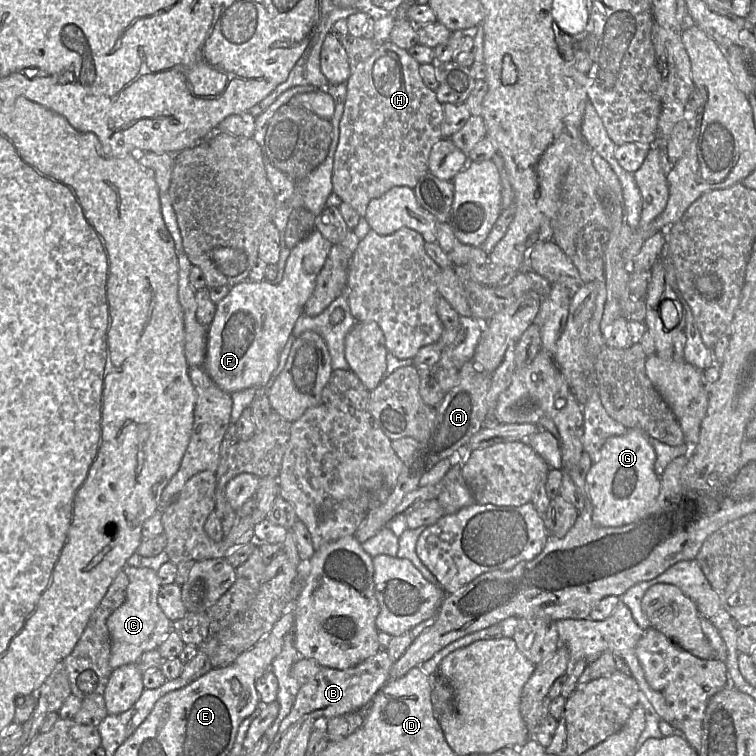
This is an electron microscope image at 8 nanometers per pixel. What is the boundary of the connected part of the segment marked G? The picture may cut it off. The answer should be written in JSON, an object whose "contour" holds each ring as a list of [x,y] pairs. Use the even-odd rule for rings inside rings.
{"contour":[[[631,428],[623,435],[609,437],[603,444],[599,461],[592,464],[586,476],[594,524],[620,527],[633,523],[658,497],[660,476],[654,470],[656,454],[649,437],[644,431]]]}

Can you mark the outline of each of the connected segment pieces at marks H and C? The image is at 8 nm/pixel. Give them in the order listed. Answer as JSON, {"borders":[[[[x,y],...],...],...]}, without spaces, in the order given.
{"borders":[[[[387,40],[378,45],[375,52],[356,65],[346,81],[347,96],[340,120],[339,142],[334,154],[333,192],[342,202],[349,204],[360,217],[365,217],[369,202],[386,193],[392,187],[414,188],[428,173],[428,160],[432,147],[442,139],[441,123],[443,104],[423,82],[420,64],[396,44]]],[[[125,566],[123,571],[129,579],[125,601],[106,622],[111,638],[109,664],[112,670],[123,665],[136,664],[144,652],[158,649],[173,629],[173,623],[158,605],[157,597],[162,585],[157,571],[139,566]]]]}

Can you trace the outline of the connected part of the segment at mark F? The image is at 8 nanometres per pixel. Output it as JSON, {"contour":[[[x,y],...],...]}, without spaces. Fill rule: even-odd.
{"contour":[[[318,230],[312,231],[290,250],[280,283],[274,285],[265,280],[246,280],[231,287],[228,295],[216,305],[216,312],[207,332],[204,368],[222,391],[231,394],[248,388],[269,389],[270,379],[279,363],[279,355],[297,319],[304,313],[304,306],[313,292],[316,278],[332,245]]]}

